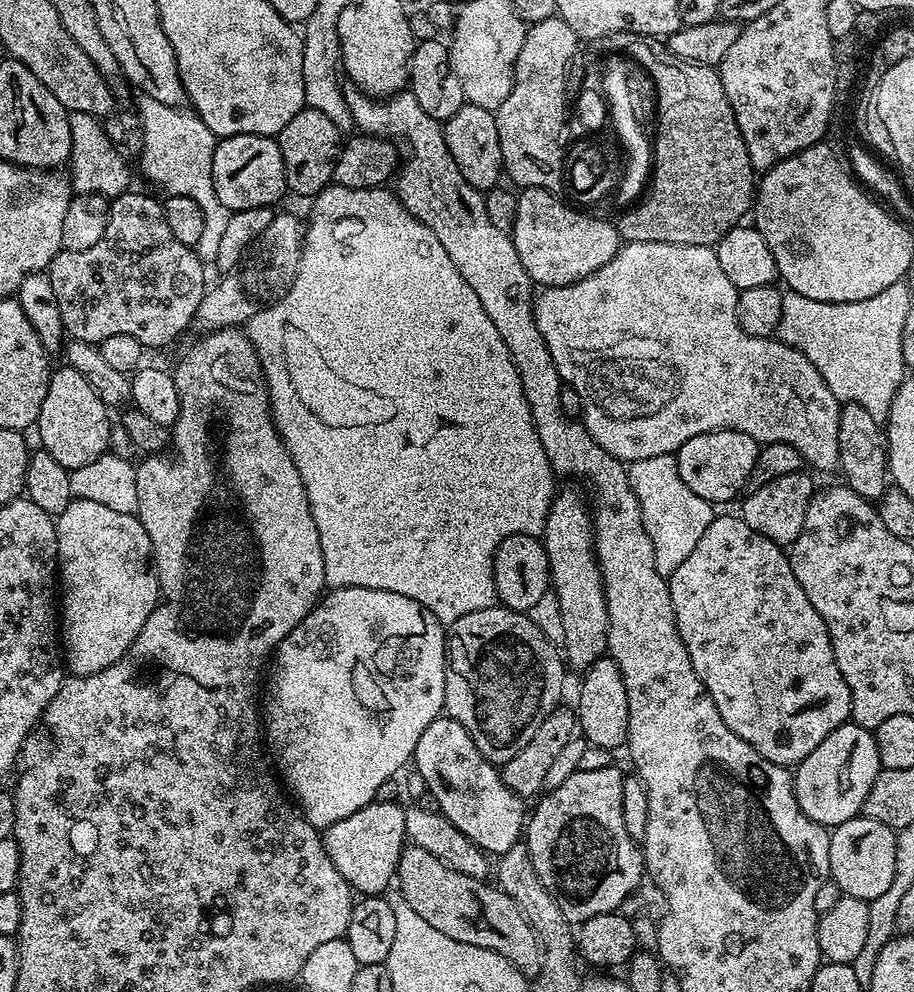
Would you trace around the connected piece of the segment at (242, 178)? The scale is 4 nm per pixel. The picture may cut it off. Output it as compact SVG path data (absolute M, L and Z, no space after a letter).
M234 134L217 139L216 149L212 155L212 181L218 194L218 202L222 202L222 206L226 206L229 213L278 205L279 200L288 192L279 139L258 134Z

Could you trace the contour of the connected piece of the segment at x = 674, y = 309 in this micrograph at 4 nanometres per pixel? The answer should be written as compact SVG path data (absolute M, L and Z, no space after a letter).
M634 242L625 243L594 274L582 278L573 284L557 288L541 287L535 293L532 309L538 330L546 342L546 350L550 350L550 358L554 358L554 366L558 370L561 381L574 389L581 399L582 423L593 438L614 458L631 462L642 458L658 458L671 456L690 438L698 434L706 434L714 430L738 430L742 434L750 434L757 444L763 446L782 442L794 446L800 452L803 463L809 469L817 468L820 472L836 472L840 467L839 420L842 409L841 401L826 386L822 374L810 362L810 358L802 355L797 348L792 348L779 338L746 334L738 322L738 306L740 292L726 278L722 265L718 262L718 254L712 246L690 246L689 244L667 244L666 242Z

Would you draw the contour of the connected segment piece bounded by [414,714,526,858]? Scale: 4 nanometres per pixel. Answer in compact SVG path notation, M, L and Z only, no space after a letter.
M441 714L418 738L414 765L424 779L423 787L438 798L439 813L445 816L483 851L498 858L519 843L526 828L525 801L509 790L501 769L480 753L470 734L457 720Z

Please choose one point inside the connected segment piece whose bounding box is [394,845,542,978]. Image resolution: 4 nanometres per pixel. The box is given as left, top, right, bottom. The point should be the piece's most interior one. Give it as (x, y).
(469, 910)

